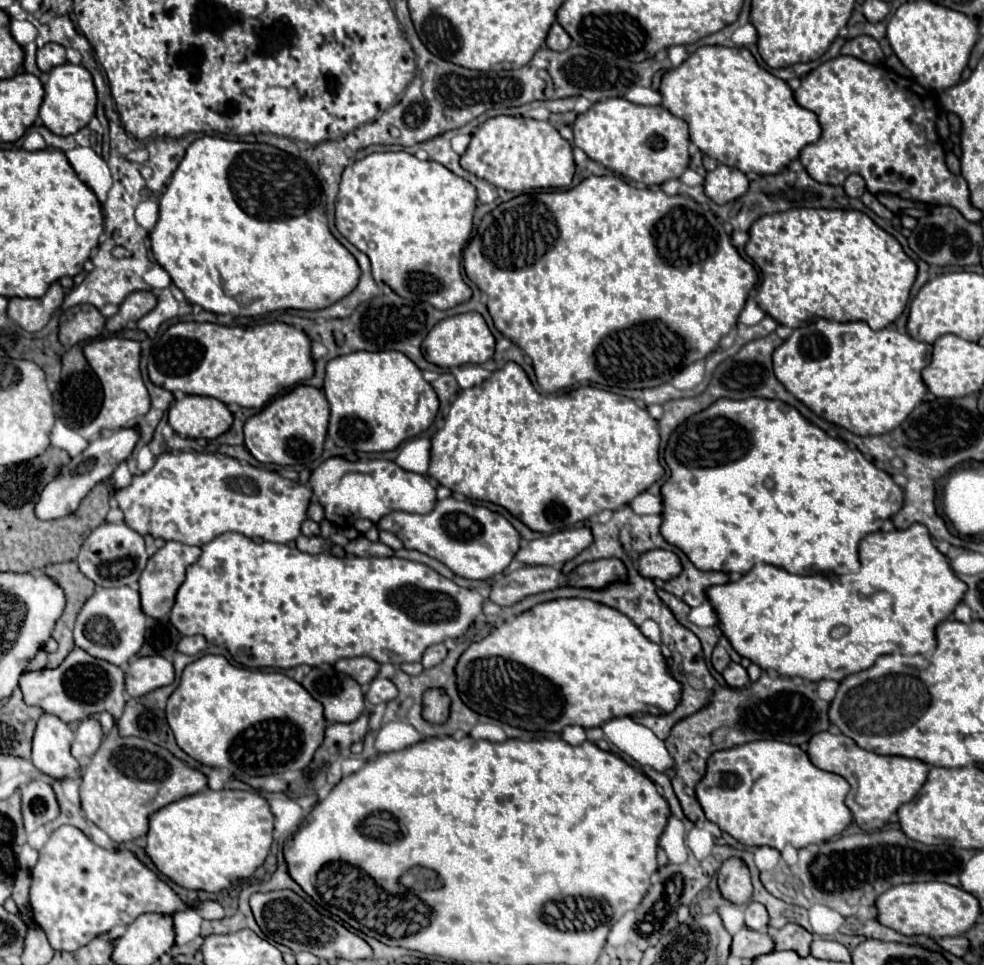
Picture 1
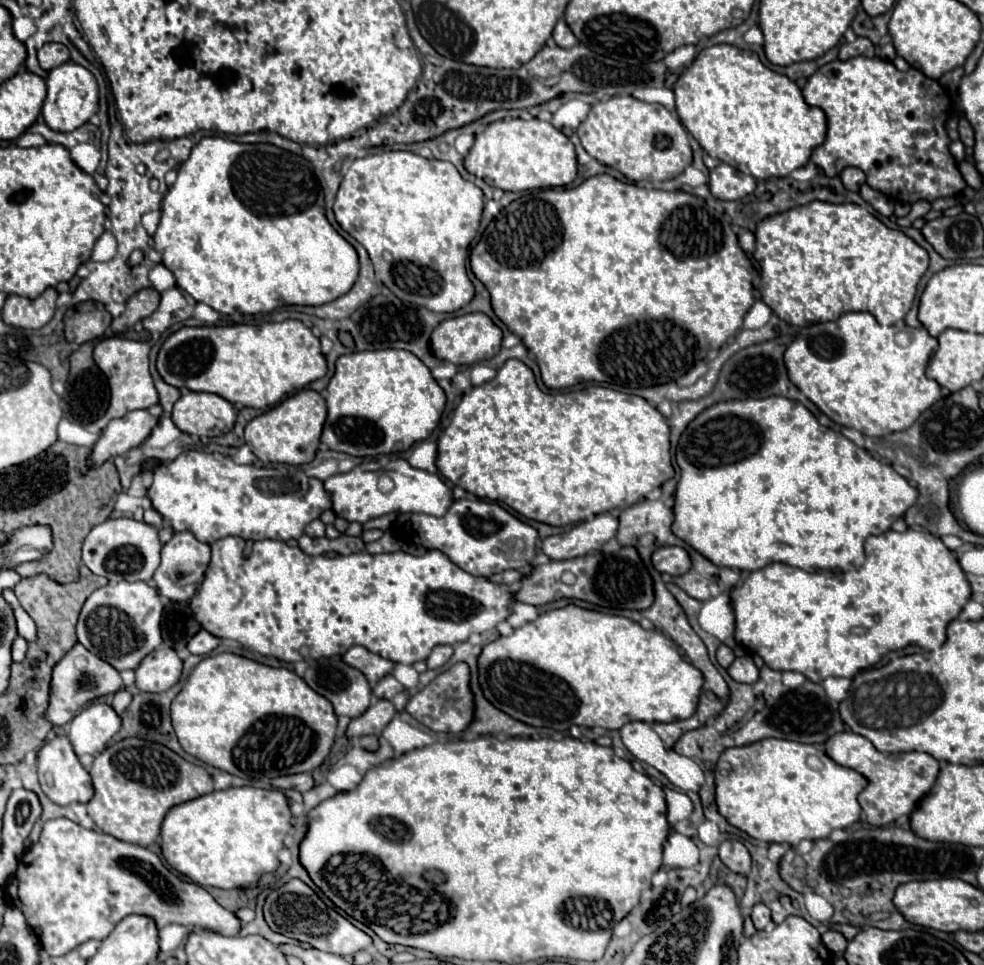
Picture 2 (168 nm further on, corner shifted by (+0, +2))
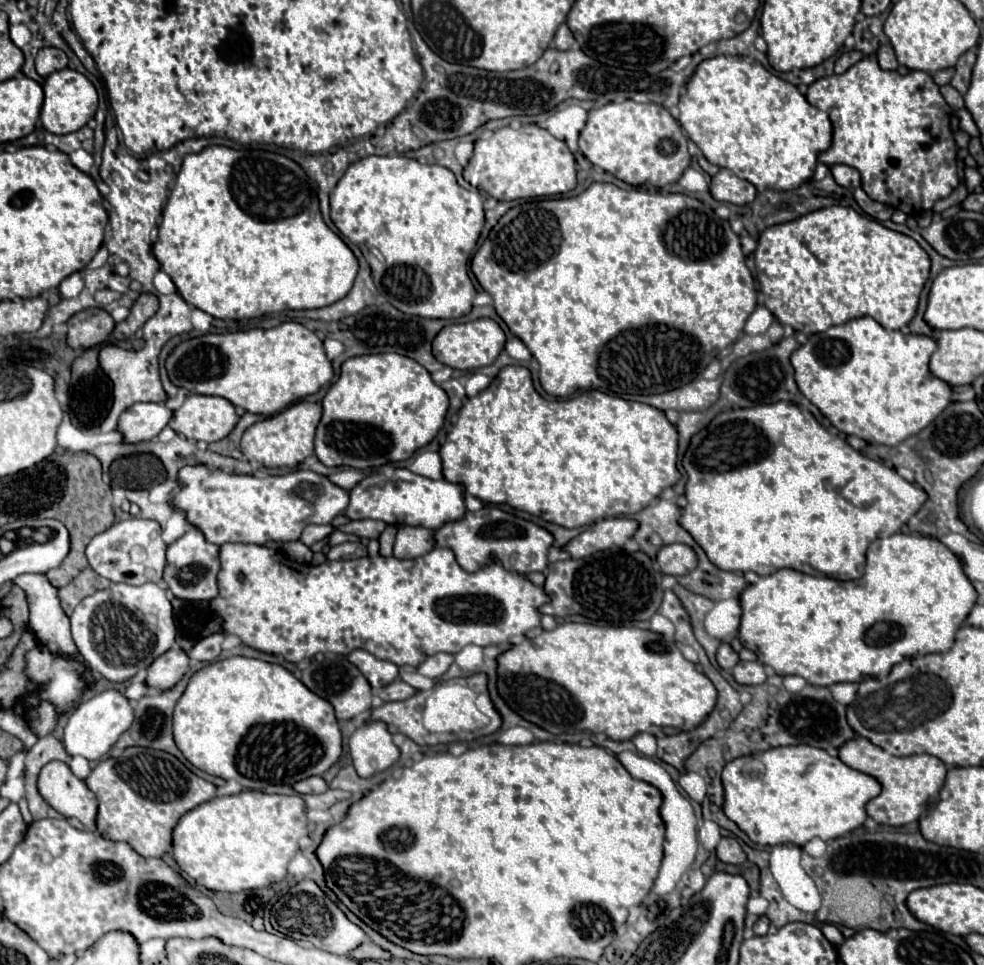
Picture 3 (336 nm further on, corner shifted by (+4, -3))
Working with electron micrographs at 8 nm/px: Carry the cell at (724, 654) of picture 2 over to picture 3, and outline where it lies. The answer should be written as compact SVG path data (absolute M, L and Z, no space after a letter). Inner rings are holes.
M722 643L716 653L716 661L722 669L732 669L738 663L738 653L732 651L732 647L728 643Z

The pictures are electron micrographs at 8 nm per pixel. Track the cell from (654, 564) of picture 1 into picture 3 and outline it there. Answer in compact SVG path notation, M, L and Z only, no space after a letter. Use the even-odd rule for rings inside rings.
M674 543L674 545L664 545L658 555L656 561L662 569L664 575L686 575L696 567L696 555L690 547L682 545L682 543Z

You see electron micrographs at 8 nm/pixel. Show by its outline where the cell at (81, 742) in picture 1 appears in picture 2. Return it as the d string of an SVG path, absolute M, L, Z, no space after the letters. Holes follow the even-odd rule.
M92 702L72 718L68 740L78 756L98 754L106 748L120 726L122 718L110 704Z

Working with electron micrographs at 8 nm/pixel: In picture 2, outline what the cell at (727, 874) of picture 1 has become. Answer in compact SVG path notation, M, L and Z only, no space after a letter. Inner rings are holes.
M724 840L720 844L720 860L738 874L750 874L750 854L740 840Z

